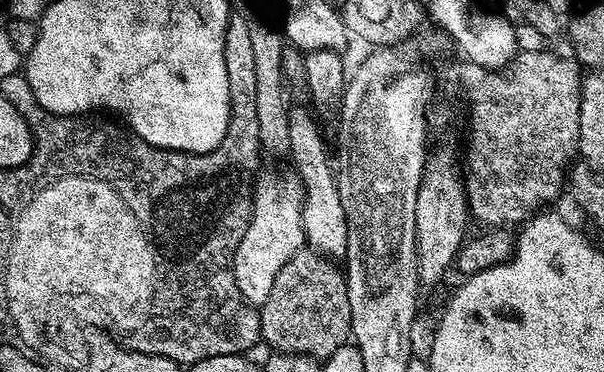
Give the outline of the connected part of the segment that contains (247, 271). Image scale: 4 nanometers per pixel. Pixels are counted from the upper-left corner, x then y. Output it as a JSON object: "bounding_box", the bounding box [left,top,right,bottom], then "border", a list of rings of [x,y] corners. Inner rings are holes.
{"bounding_box":[233,176,306,308],"border":[[[261,176],[256,179],[251,220],[247,224],[247,232],[243,232],[243,240],[239,244],[239,248],[233,254],[235,284],[239,284],[239,292],[250,306],[260,308],[269,299],[275,288],[275,276],[279,276],[279,268],[283,268],[283,264],[287,264],[287,260],[291,260],[291,256],[295,256],[306,245],[301,210],[301,184],[296,177],[264,178],[264,176]]]}

